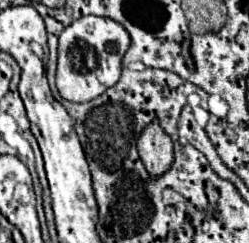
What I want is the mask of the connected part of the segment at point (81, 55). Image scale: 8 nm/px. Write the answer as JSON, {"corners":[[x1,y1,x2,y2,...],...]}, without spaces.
{"corners":[[82,16,62,30,58,38,56,86,64,100,88,102,114,86,120,78,122,56,130,46,130,36,122,24,106,16]]}

